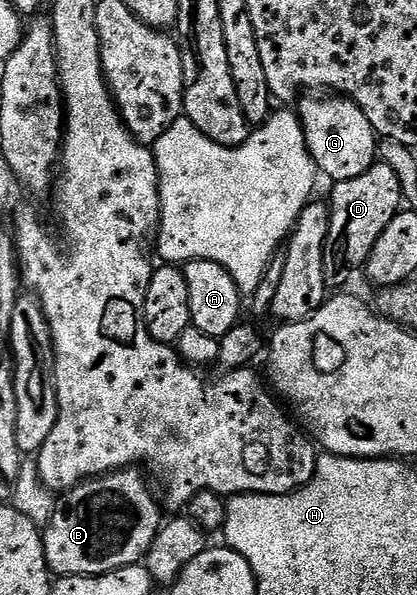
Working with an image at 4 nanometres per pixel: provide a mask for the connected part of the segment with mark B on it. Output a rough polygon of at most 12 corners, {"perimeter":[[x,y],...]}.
{"perimeter":[[140,469],[55,500],[53,576],[135,567],[162,526]]}

